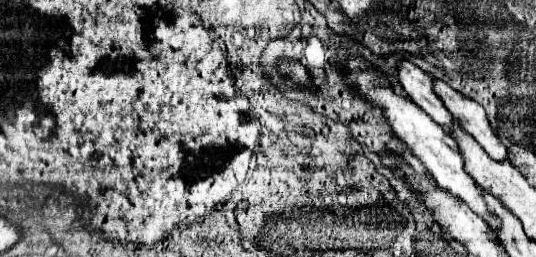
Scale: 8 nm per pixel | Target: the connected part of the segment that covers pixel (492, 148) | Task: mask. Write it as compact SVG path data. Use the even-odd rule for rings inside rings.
M434 80L434 90L444 100L446 108L454 114L458 124L488 152L490 158L494 158L494 160L506 160L508 158L506 146L494 134L494 130L486 118L486 112L478 102L456 92L454 88L450 88L442 80Z

